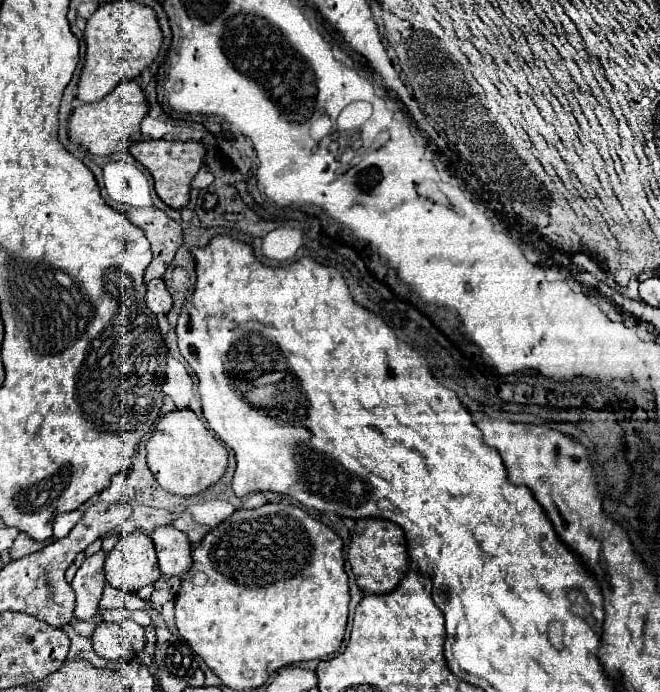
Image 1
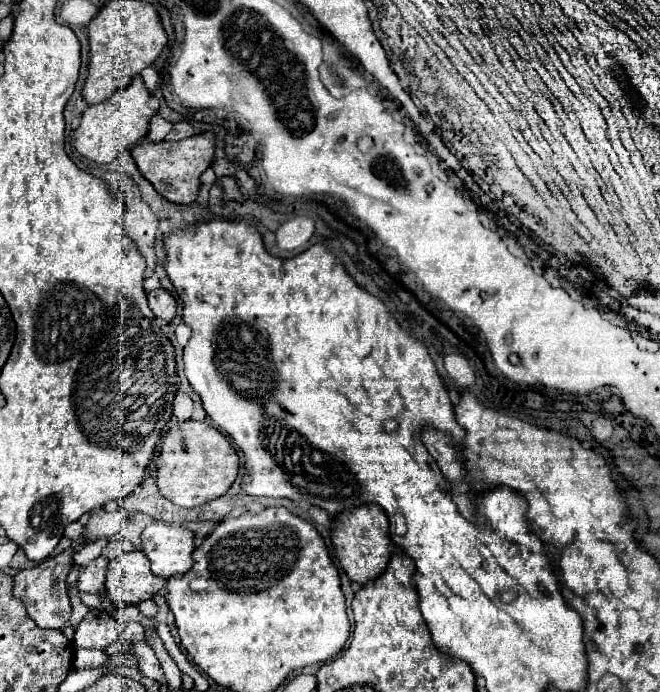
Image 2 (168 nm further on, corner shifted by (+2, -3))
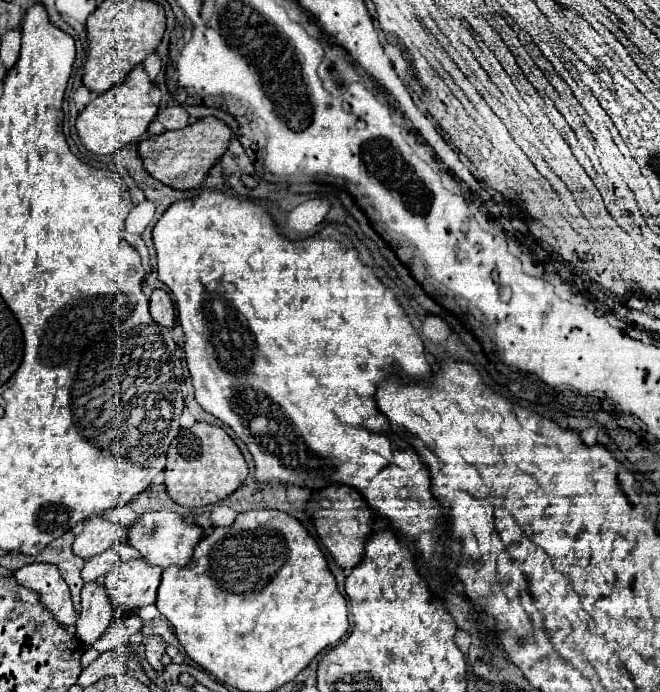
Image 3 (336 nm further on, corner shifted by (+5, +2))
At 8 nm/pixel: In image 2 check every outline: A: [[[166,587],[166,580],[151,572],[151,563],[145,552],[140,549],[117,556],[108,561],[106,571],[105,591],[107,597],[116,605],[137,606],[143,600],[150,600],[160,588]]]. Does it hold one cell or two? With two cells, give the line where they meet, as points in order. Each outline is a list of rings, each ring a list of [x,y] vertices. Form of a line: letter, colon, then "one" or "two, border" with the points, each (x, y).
A: one

